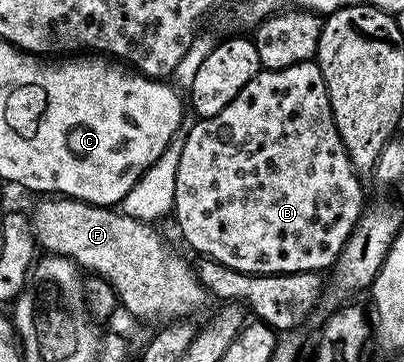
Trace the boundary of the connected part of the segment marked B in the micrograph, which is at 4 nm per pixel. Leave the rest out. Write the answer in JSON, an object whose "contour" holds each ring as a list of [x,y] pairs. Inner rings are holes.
{"contour":[[[315,60],[303,61],[294,67],[285,69],[264,69],[218,115],[201,117],[197,125],[185,135],[180,145],[180,158],[176,164],[176,176],[170,182],[170,198],[176,204],[176,225],[184,236],[184,241],[201,258],[217,261],[234,271],[267,275],[270,273],[314,273],[331,270],[340,252],[350,239],[350,235],[360,222],[366,202],[364,189],[360,186],[361,174],[350,163],[350,155],[342,145],[342,135],[338,135],[338,127],[334,127],[334,111],[330,111],[330,95],[326,91],[326,79],[322,79],[322,71]]]}

